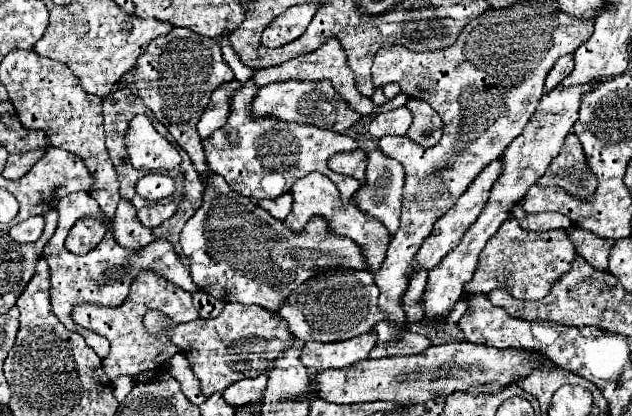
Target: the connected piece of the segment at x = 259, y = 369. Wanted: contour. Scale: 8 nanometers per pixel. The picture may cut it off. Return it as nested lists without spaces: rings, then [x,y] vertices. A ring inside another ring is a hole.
[[[225,304],[223,312],[217,318],[211,320],[193,320],[193,322],[185,322],[185,324],[175,324],[171,326],[171,320],[167,316],[163,316],[157,310],[149,310],[143,316],[143,326],[149,334],[159,334],[161,330],[165,330],[165,336],[173,340],[175,346],[179,346],[179,350],[187,356],[195,376],[201,380],[201,390],[205,396],[213,394],[213,392],[221,392],[225,390],[229,384],[243,380],[243,378],[257,378],[259,374],[267,374],[269,366],[273,364],[273,358],[277,358],[277,354],[283,354],[285,350],[289,350],[289,346],[295,342],[295,336],[287,330],[283,318],[277,318],[277,314],[261,308],[261,306],[245,306],[245,304]]]

